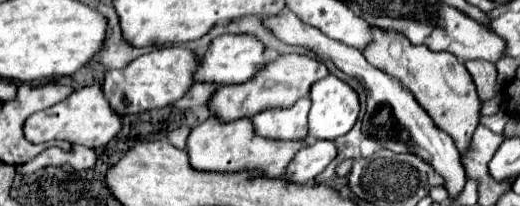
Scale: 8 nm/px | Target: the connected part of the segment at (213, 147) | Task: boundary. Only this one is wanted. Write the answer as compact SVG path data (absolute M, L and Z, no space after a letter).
M209 117L207 121L199 123L191 129L187 141L189 161L199 171L243 171L243 169L261 169L269 177L285 175L287 165L295 157L299 149L307 145L307 139L297 141L277 141L277 139L263 139L255 135L253 123L249 117L235 119L233 123L223 123L219 117Z

